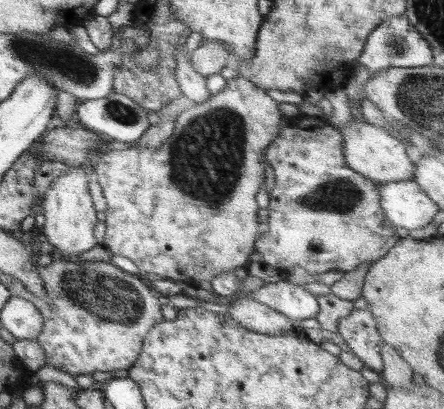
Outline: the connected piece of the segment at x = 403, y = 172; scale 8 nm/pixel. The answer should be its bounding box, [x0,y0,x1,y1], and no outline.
[338,121,415,185]

